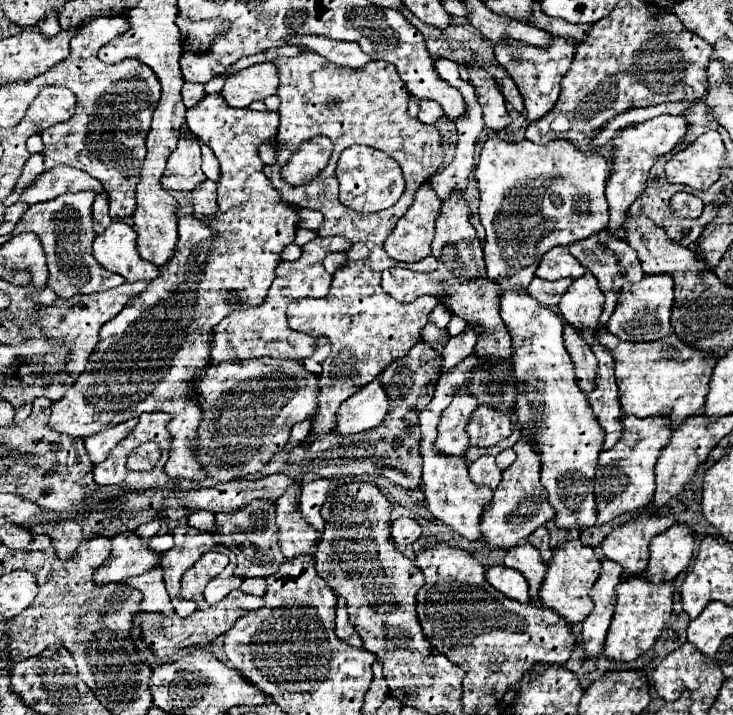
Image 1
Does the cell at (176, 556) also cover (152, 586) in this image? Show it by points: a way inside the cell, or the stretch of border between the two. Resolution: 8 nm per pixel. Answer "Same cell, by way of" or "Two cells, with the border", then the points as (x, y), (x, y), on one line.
Two cells, with the border (159, 567), (162, 567), (162, 570), (164, 571), (165, 587), (168, 591), (168, 594), (170, 595), (170, 600), (172, 601), (175, 613)

